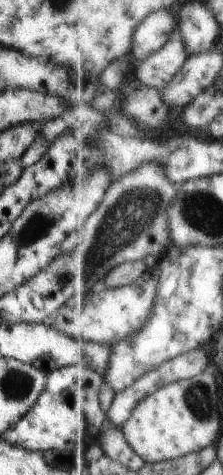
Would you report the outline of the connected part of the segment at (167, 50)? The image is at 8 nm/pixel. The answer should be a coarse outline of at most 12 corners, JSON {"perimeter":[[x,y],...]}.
{"perimeter":[[181,22],[158,53],[142,61],[140,86],[164,91],[187,64]]}

